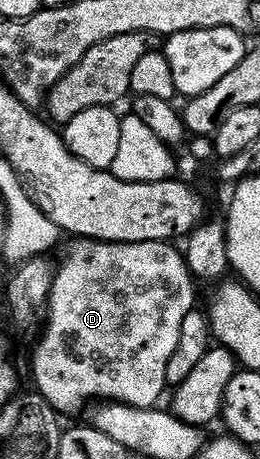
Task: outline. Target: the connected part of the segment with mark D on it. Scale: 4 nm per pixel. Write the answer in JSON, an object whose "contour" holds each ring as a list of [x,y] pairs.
{"contour":[[[90,239],[68,240],[67,250],[63,253],[59,265],[54,270],[51,278],[51,290],[47,296],[47,308],[45,310],[45,322],[47,326],[43,329],[43,334],[39,337],[39,342],[35,345],[35,350],[31,353],[31,377],[35,380],[35,385],[39,388],[38,396],[46,404],[55,410],[56,414],[75,413],[78,409],[83,409],[87,401],[97,401],[96,403],[118,403],[120,405],[131,405],[133,408],[149,409],[156,404],[155,401],[162,395],[163,389],[167,385],[165,379],[165,367],[169,367],[169,355],[173,355],[173,347],[177,347],[177,335],[181,335],[181,323],[189,311],[196,308],[195,288],[196,282],[193,280],[191,272],[187,270],[187,262],[184,254],[174,249],[174,244],[166,241],[138,241],[129,243],[128,241],[93,241]]]}

